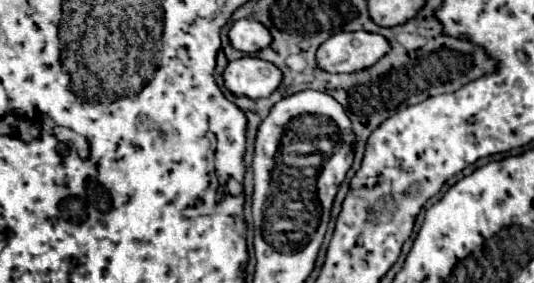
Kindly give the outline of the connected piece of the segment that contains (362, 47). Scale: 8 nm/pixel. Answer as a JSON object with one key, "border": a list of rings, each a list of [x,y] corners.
{"border":[[[349,31],[329,37],[317,49],[317,63],[327,73],[355,73],[371,67],[389,51],[389,43],[375,33]]]}

